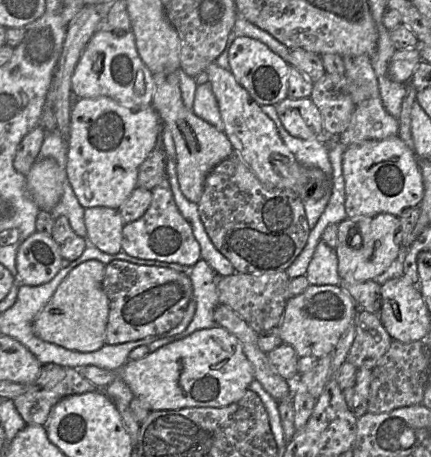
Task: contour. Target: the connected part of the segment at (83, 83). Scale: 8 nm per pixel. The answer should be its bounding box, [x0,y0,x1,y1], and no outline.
[71,26,154,109]

